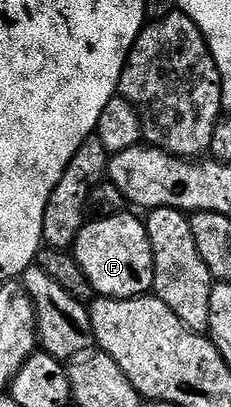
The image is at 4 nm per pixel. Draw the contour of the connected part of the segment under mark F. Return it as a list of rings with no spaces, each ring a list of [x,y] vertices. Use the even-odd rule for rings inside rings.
[[[120,211],[100,216],[99,221],[88,220],[77,235],[73,252],[81,271],[89,279],[99,297],[115,297],[125,301],[129,297],[150,294],[153,289],[153,251],[147,226],[134,217],[134,212]]]

